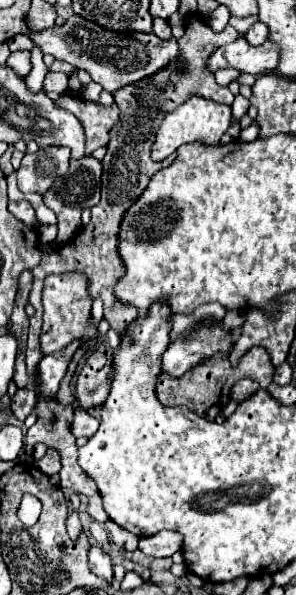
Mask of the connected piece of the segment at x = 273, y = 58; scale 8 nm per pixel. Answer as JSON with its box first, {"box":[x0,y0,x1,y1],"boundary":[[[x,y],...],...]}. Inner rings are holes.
{"box":[208,38,280,76],"boundary":[[[238,38],[232,44],[220,46],[212,54],[208,68],[216,72],[218,68],[232,66],[238,68],[240,72],[258,76],[268,68],[276,68],[278,64],[280,64],[280,46],[274,44],[272,40],[266,40],[262,46],[252,46],[244,38]]]}

